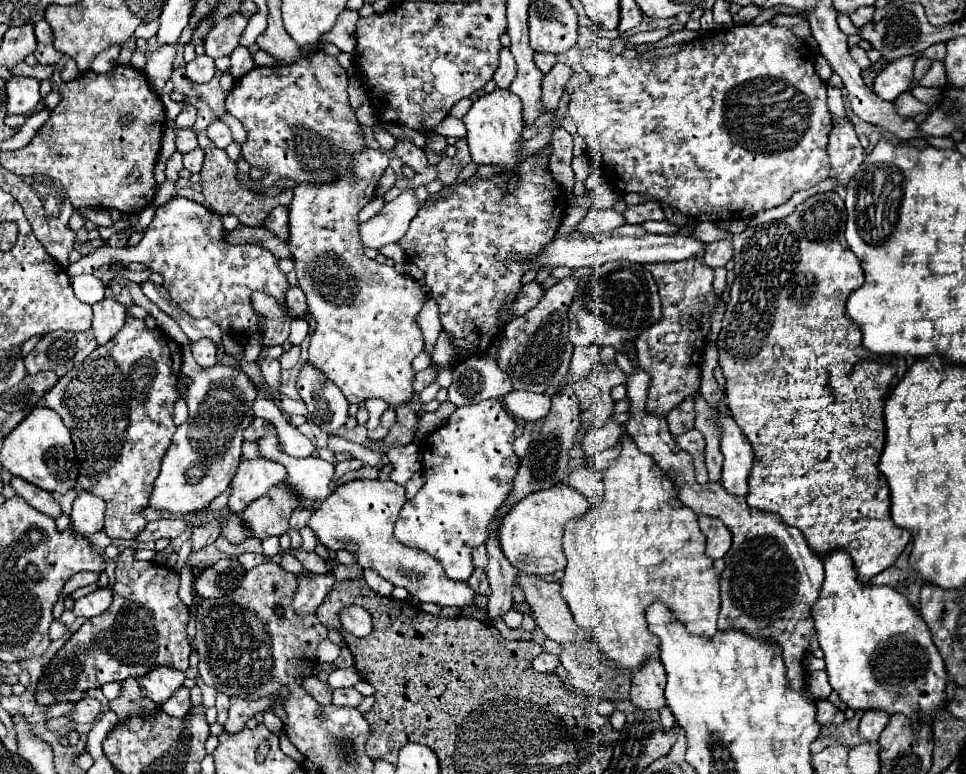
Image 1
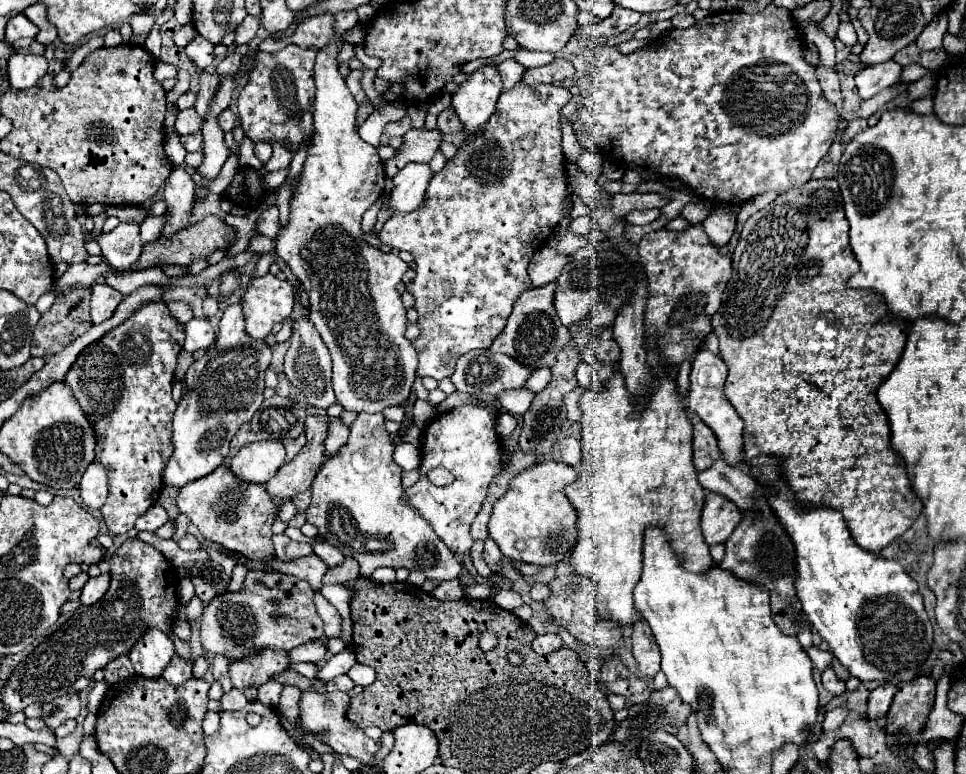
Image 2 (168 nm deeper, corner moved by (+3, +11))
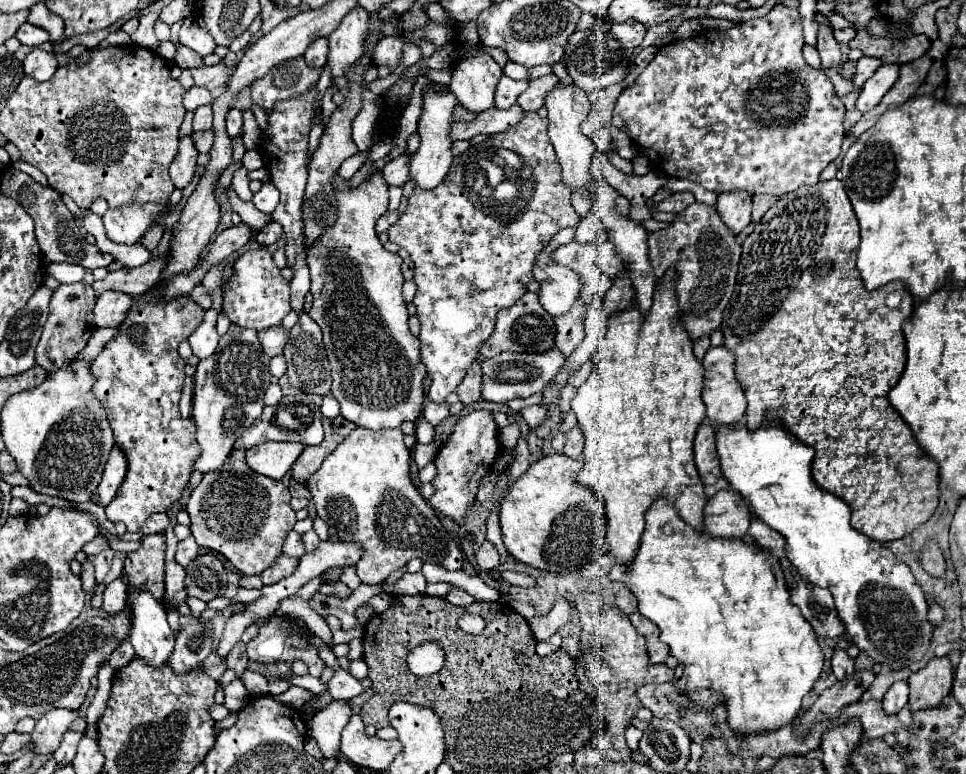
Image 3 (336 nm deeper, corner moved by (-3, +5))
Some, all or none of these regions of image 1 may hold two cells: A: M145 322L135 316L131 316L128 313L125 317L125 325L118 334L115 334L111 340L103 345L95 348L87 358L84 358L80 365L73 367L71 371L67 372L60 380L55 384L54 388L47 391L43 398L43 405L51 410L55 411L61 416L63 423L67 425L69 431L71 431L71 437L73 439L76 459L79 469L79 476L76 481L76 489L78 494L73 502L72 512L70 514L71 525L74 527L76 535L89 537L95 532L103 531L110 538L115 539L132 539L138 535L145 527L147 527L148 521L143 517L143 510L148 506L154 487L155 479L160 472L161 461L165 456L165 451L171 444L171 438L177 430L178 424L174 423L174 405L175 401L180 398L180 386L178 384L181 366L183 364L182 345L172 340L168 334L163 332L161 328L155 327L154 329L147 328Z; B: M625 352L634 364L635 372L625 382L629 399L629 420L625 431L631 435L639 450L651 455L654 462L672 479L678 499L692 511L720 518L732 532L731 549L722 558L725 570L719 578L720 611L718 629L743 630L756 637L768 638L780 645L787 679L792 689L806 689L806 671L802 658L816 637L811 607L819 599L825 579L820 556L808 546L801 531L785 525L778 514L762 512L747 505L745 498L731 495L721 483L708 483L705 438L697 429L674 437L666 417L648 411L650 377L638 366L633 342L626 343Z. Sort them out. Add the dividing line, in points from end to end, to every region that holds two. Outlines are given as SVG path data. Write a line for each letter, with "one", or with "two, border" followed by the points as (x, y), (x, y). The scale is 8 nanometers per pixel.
A: two, border (78, 490), (80, 488), (90, 490), (104, 501), (103, 529)
B: two, border (675, 437), (674, 441), (691, 457), (695, 479), (702, 484), (708, 483)

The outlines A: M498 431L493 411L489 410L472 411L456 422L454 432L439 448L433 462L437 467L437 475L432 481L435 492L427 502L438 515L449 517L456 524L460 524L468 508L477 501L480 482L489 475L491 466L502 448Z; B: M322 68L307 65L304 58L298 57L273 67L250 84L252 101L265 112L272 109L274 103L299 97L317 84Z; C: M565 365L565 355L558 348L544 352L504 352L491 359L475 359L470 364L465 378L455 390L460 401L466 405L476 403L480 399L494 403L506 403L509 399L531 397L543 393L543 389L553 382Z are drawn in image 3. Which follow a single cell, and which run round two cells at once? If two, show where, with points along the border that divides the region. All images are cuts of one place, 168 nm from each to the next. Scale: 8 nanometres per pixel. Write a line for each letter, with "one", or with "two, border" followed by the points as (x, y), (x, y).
A: one
B: one
C: two, border (482, 360), (480, 364), (482, 373), (481, 398)

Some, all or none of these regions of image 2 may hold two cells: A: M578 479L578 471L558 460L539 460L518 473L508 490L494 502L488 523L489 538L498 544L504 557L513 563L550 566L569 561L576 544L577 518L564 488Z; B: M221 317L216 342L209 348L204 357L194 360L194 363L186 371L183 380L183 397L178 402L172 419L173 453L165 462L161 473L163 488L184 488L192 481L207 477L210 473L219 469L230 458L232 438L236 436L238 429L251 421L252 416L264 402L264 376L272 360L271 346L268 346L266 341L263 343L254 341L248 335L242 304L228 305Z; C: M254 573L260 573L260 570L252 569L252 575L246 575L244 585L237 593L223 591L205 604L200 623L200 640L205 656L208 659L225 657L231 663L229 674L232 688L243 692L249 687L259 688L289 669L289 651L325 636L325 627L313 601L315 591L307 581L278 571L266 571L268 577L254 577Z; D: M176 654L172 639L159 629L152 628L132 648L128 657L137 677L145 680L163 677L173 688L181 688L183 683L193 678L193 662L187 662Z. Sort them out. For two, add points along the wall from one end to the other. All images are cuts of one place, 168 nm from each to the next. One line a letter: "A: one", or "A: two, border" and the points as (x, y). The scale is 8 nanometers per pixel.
A: one
B: one
C: two, border (287, 652), (265, 650), (257, 655), (252, 655), (248, 659), (236, 660), (231, 664)
D: two, border (176, 656), (169, 662), (161, 676)

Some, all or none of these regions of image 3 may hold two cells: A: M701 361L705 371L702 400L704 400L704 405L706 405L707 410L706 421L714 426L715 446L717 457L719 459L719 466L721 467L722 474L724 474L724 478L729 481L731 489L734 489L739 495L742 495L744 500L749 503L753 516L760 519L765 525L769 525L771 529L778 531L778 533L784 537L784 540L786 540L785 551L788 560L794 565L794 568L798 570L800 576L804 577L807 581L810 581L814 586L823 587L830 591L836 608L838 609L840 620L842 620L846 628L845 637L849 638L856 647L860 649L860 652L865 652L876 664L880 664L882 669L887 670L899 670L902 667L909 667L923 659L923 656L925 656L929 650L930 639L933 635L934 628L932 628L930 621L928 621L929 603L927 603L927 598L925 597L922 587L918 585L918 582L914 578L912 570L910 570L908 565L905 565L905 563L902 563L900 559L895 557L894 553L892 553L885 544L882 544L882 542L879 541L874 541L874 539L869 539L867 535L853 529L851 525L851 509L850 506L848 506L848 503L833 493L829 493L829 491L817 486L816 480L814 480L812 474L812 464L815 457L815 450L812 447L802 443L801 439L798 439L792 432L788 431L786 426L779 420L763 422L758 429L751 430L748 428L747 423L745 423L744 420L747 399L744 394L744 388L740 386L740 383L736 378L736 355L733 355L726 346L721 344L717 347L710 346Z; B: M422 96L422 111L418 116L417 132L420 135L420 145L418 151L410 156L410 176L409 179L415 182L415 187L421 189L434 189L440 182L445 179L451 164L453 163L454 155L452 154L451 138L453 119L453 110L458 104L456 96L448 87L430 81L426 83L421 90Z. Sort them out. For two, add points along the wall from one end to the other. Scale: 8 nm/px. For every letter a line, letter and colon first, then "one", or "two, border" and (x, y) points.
A: two, border (743, 419), (729, 424), (714, 426)
B: one

